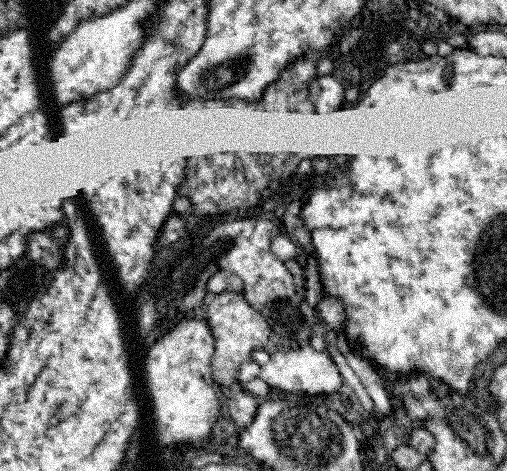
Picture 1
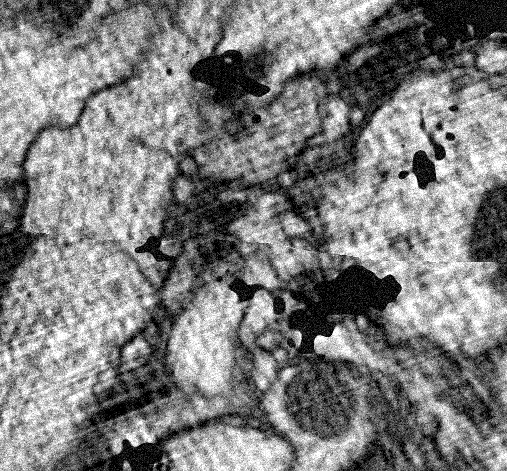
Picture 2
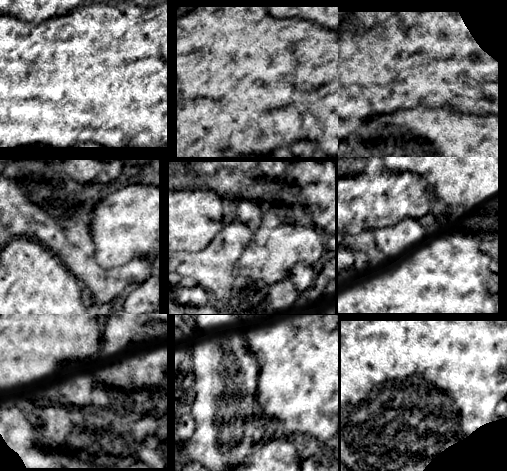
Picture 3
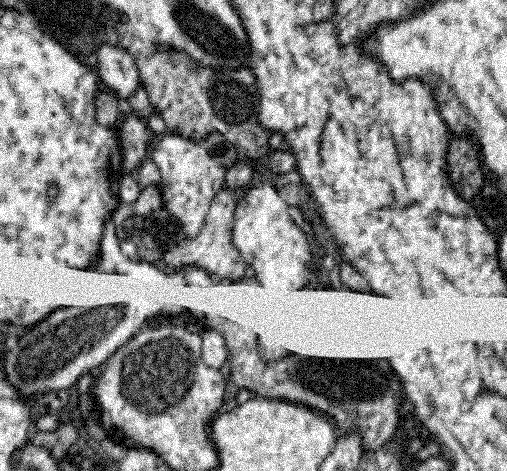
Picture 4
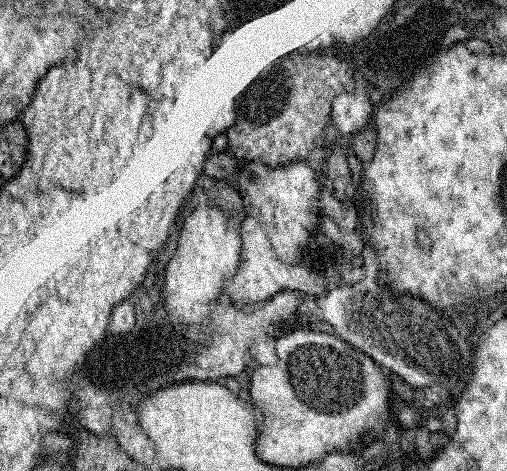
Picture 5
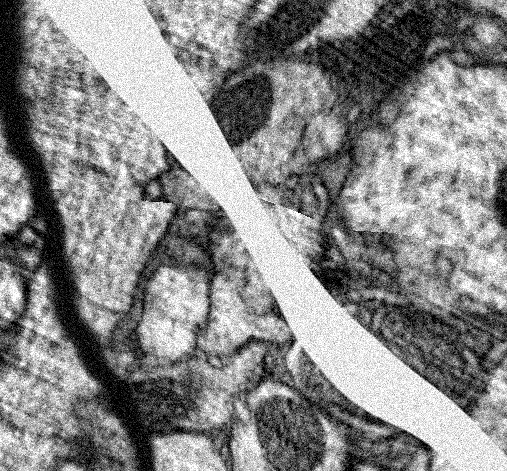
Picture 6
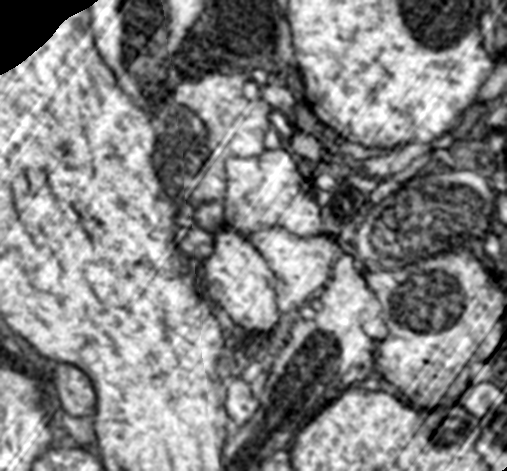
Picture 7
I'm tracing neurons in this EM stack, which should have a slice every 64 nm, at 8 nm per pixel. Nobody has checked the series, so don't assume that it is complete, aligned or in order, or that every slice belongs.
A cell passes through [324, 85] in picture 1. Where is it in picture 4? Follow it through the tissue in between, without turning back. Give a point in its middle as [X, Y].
[116, 70]

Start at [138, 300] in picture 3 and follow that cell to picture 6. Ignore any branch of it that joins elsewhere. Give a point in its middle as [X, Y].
[243, 412]

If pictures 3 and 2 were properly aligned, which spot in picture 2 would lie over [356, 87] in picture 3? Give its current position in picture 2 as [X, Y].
[176, 74]

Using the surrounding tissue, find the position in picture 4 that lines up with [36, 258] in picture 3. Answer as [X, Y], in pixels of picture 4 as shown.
[303, 425]

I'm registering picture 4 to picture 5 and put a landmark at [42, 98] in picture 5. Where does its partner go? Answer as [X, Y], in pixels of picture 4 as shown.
[428, 112]

